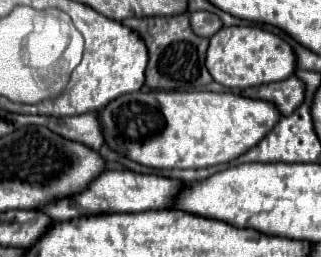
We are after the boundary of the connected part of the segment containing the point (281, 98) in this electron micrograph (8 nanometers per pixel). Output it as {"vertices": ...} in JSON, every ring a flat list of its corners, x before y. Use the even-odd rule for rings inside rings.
{"vertices":[[289,76,281,82,259,86,257,98,277,106,281,116,289,116,303,102,303,82,297,76]]}

